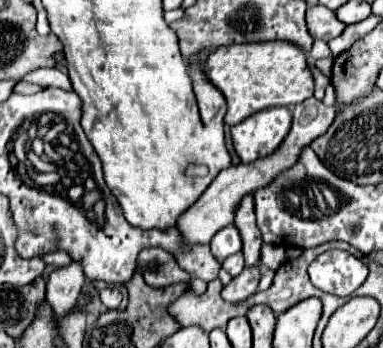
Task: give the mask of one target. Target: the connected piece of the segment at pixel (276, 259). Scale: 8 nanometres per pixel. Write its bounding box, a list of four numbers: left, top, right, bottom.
[261,245,285,271]

